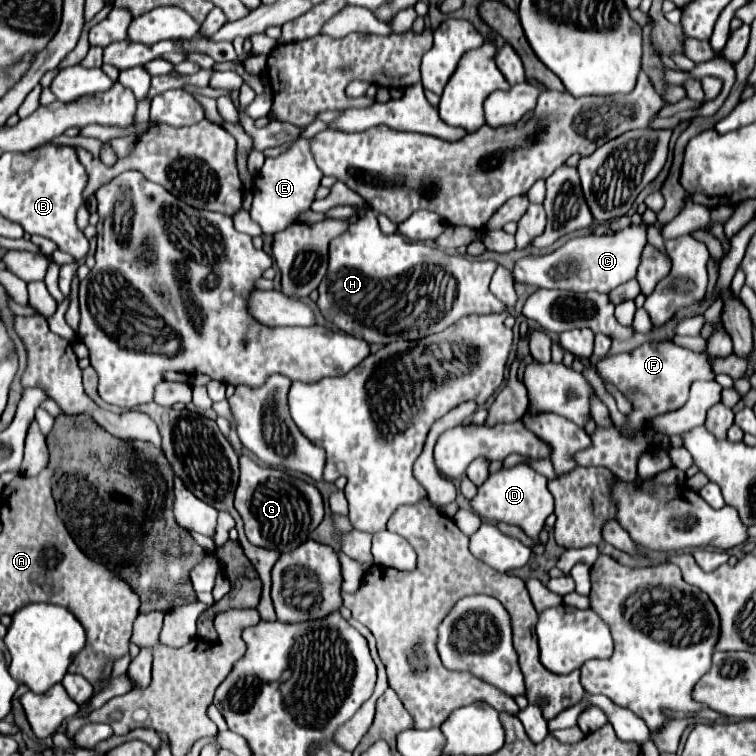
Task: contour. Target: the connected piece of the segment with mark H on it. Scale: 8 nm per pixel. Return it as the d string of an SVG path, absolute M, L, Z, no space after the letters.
M369 212L359 222L351 224L347 232L331 240L327 276L319 284L317 306L325 320L333 322L345 334L363 338L369 344L389 344L395 340L419 340L423 336L445 330L467 314L501 312L505 306L491 294L489 280L495 272L495 262L467 260L461 256L447 256L423 242L409 242L401 234L385 236L379 230L377 216Z

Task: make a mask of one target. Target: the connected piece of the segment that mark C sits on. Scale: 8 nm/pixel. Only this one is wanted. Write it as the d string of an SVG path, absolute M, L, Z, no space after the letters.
M647 224L627 226L617 234L577 236L545 256L527 256L515 262L515 280L535 288L555 288L569 292L611 292L635 278L643 248L647 246Z

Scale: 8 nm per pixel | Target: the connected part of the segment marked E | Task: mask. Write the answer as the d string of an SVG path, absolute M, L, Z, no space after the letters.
M299 138L283 154L275 158L267 158L263 168L257 172L253 182L251 218L261 226L263 234L273 236L275 232L285 230L287 226L295 224L299 212L311 208L311 202L315 200L315 190L319 188L321 178L323 178L323 172L317 168L311 156L311 140Z

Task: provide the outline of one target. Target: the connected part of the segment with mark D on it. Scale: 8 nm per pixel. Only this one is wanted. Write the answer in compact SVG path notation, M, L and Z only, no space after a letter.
M527 464L503 468L491 474L471 498L471 510L487 522L505 522L519 526L527 536L537 538L545 526L545 518L553 512L553 496L547 490L547 478Z

